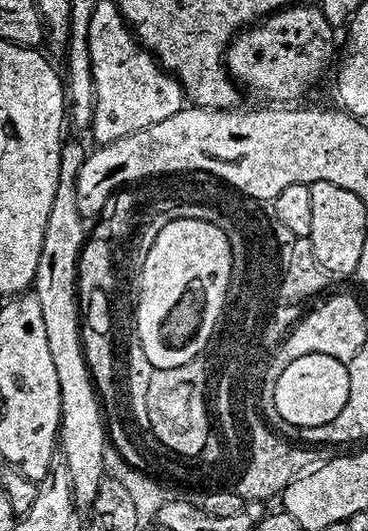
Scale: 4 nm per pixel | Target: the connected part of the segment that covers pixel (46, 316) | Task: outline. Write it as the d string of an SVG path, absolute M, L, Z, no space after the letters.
M62 143L61 153L59 154L59 182L55 186L55 202L51 202L51 214L47 214L47 231L43 233L43 250L39 254L39 266L35 266L35 278L31 289L32 295L39 298L39 310L43 314L43 327L47 329L47 347L51 349L51 362L55 362L55 375L59 378L59 394L61 395L61 430L59 433L59 452L63 457L67 470L69 471L70 489L73 492L73 503L78 509L88 509L95 502L95 494L99 494L99 486L102 480L106 479L105 472L105 444L107 448L107 433L105 422L101 410L101 402L97 398L97 390L93 383L93 377L89 375L89 367L85 361L85 351L81 349L81 327L83 318L81 318L81 308L77 305L77 296L79 297L79 265L81 263L81 248L87 239L87 228L85 232L86 217L79 214L79 206L75 202L75 182L79 178L79 170L83 170L83 162L87 155L87 148L81 144Z

